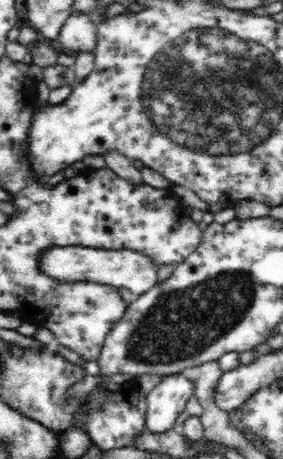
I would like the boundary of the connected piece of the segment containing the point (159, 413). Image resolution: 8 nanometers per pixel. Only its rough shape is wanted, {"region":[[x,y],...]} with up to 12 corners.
{"region":[[160,378],[146,395],[145,431],[176,426],[195,382]]}

